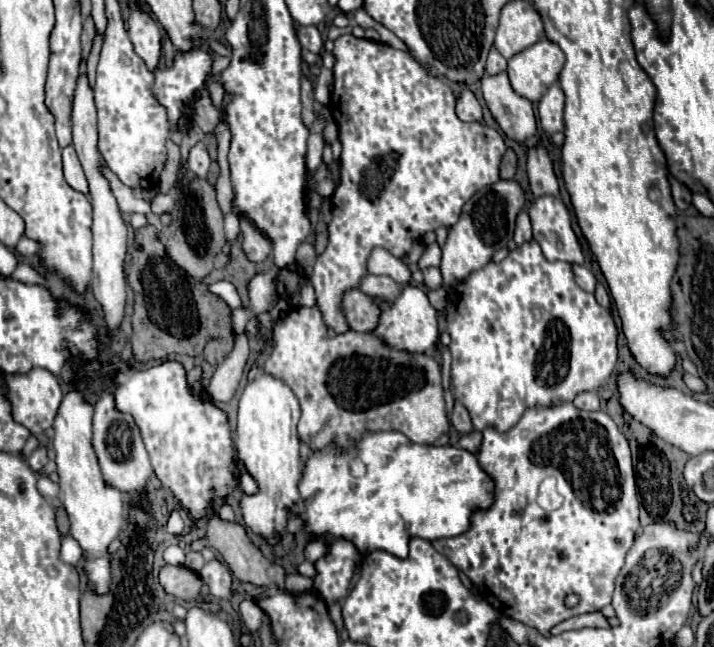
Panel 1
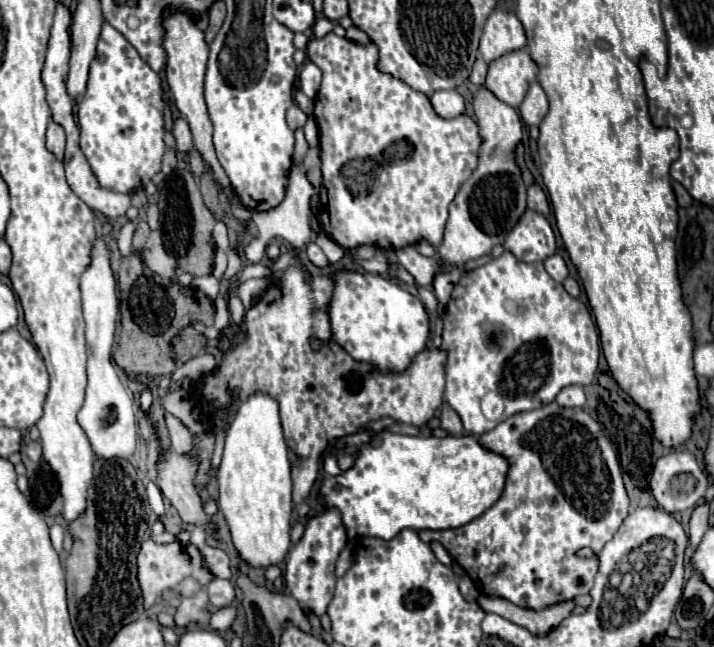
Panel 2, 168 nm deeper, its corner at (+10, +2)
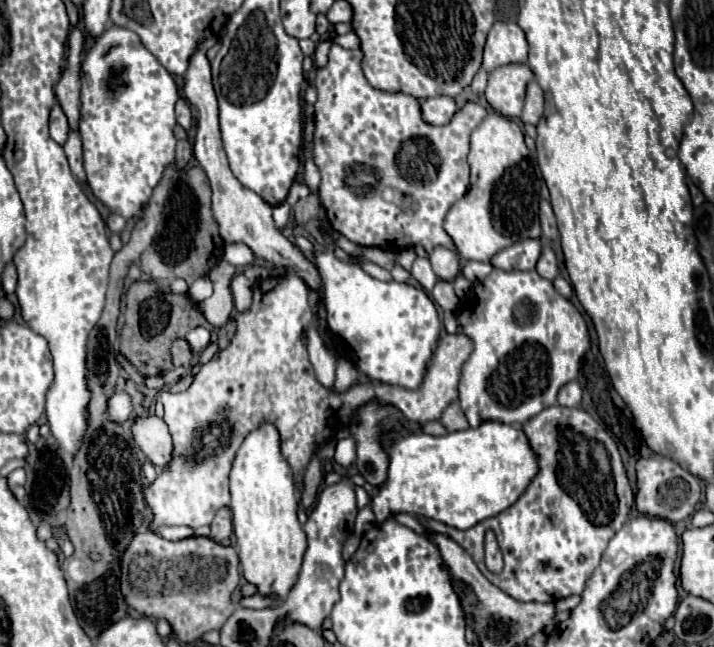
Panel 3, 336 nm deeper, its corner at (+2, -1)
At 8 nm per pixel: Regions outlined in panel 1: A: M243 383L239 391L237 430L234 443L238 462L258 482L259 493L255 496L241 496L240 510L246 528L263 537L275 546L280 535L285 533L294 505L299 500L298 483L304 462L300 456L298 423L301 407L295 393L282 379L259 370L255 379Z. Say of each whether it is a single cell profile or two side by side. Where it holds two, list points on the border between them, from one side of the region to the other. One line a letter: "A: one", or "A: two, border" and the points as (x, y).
A: one

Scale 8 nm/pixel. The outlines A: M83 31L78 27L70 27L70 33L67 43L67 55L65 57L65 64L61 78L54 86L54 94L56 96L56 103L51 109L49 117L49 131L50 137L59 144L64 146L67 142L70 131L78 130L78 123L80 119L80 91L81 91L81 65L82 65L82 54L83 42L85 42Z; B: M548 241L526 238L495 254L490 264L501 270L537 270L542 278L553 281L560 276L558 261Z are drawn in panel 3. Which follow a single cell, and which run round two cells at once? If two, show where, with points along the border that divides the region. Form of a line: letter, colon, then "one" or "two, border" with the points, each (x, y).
A: two, border (56, 103), (65, 114), (70, 130)
B: two, border (542, 239), (541, 242), (543, 244), (536, 262), (536, 269)

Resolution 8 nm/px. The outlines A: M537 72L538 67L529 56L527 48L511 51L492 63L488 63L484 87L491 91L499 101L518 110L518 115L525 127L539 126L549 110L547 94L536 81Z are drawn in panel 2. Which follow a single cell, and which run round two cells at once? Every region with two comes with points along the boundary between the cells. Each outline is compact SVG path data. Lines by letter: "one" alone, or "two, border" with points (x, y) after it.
A: two, border (535, 80), (528, 86), (518, 109)

